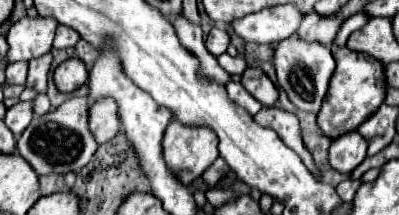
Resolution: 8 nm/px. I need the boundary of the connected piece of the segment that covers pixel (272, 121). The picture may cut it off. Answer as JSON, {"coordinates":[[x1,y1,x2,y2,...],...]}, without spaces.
{"coordinates":[[263,108,257,116,255,116,255,122,259,126,267,126,271,130,275,130,279,134,279,138,299,154,299,158,303,160,303,164,307,166,307,170,317,178,321,180,321,172,319,168,315,166,313,162,313,156,309,156,309,150,305,148,303,144,303,138,301,138,301,126,299,126,299,120,295,114,289,114,281,108]]}

